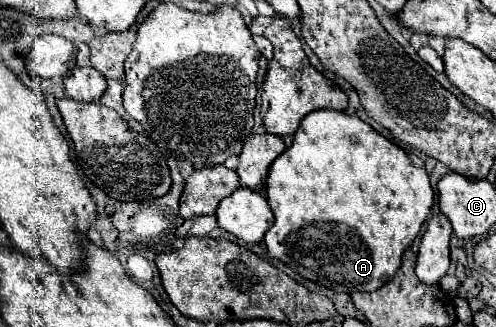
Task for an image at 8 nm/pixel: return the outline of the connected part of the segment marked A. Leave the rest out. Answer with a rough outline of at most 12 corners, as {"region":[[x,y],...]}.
{"region":[[345,111],[269,167],[267,251],[375,291],[433,207],[423,167]]}

